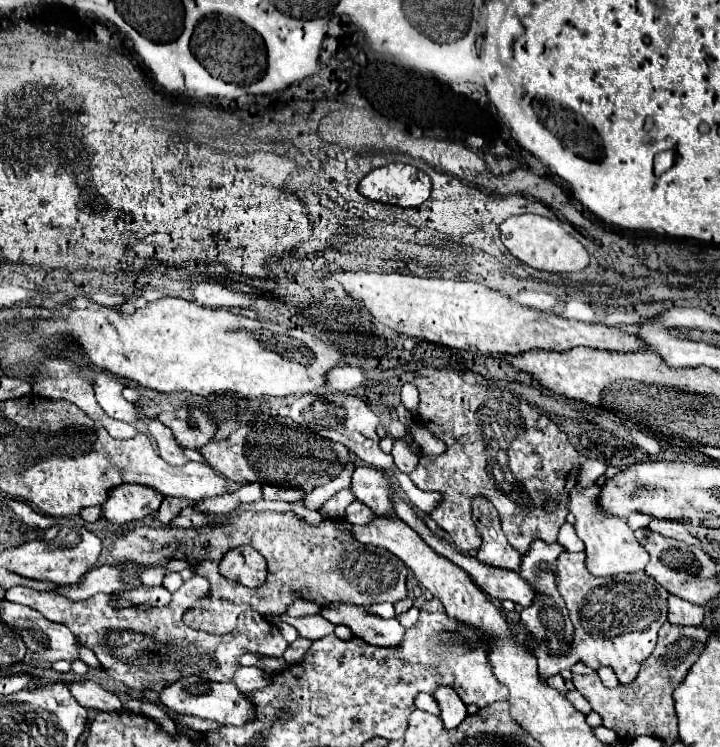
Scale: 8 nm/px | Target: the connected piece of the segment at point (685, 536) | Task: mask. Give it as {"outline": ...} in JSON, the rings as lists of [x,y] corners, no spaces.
{"outline":[[[652,520],[650,522],[650,530],[662,534],[662,536],[668,536],[668,538],[676,538],[676,540],[682,540],[686,544],[694,544],[694,546],[702,546],[698,538],[694,538],[686,526],[682,522],[676,522],[676,520]]]}

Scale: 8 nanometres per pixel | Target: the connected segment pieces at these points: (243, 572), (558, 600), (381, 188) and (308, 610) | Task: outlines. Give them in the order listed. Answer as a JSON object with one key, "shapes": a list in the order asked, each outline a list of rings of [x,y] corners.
{"shapes":[[[[238,546],[224,554],[220,562],[220,574],[226,580],[246,588],[258,588],[266,578],[266,560],[252,546]]],[[[534,540],[530,544],[530,550],[522,556],[522,564],[520,564],[520,576],[532,586],[534,590],[534,602],[532,606],[524,608],[520,618],[522,622],[528,626],[528,630],[536,636],[536,638],[542,638],[548,642],[548,646],[552,650],[562,650],[562,644],[568,642],[572,638],[572,622],[568,618],[568,608],[564,604],[564,598],[560,596],[558,592],[558,574],[556,574],[556,562],[558,562],[558,556],[564,552],[564,546],[554,542],[554,544],[548,544],[544,540]]],[[[392,162],[372,170],[358,186],[358,192],[368,200],[394,204],[400,208],[420,206],[428,200],[430,190],[430,178],[422,170],[402,162]]],[[[294,600],[290,608],[286,610],[288,616],[314,616],[318,612],[320,612],[320,606],[316,606],[314,602],[306,602],[306,600]]]]}

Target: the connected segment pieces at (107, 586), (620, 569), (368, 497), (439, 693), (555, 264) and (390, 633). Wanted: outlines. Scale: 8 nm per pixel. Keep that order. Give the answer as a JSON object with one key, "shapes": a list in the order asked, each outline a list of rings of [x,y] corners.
{"shapes":[[[[98,566],[98,568],[92,568],[78,586],[72,586],[72,588],[62,586],[62,588],[56,588],[54,592],[68,596],[70,600],[88,600],[90,596],[94,596],[98,592],[112,594],[112,592],[118,592],[124,588],[128,590],[128,588],[136,588],[136,586],[140,586],[140,582],[134,576],[122,574],[120,568]]],[[[598,486],[580,488],[578,492],[568,494],[568,510],[576,516],[576,534],[586,544],[586,568],[592,576],[616,576],[644,570],[648,562],[648,552],[636,544],[634,532],[628,528],[626,520],[604,516],[600,508],[596,508],[596,496],[600,494]]],[[[358,466],[352,474],[352,492],[356,494],[356,500],[364,502],[372,512],[378,516],[392,518],[392,482],[382,470],[370,468],[370,466]]],[[[438,688],[434,692],[434,700],[440,706],[440,720],[444,722],[444,728],[456,728],[466,718],[466,706],[452,688]]],[[[522,214],[522,216],[512,216],[500,224],[502,232],[502,242],[504,246],[524,264],[536,268],[536,270],[546,270],[546,272],[580,272],[590,264],[590,254],[586,248],[572,238],[558,222],[538,216],[538,214]]],[[[324,604],[322,616],[335,626],[348,626],[354,636],[374,646],[400,646],[406,632],[396,618],[384,620],[352,604]]]]}

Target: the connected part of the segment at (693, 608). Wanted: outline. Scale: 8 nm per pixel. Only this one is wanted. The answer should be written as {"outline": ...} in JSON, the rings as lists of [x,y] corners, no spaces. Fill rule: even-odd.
{"outline":[[[668,598],[668,622],[676,626],[700,626],[704,620],[704,608],[682,598]]]}

